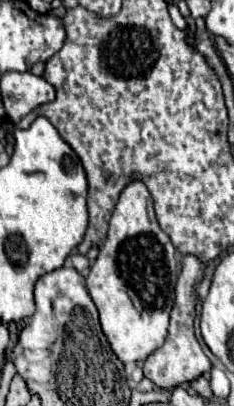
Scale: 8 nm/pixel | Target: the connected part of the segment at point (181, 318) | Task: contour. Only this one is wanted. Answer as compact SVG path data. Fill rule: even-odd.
M181 255L181 271L179 271L179 279L175 285L175 305L171 311L169 335L167 335L165 343L157 351L153 351L153 355L149 355L145 359L145 365L143 365L145 377L151 379L161 389L171 389L181 383L189 383L211 369L211 361L199 347L195 329L193 329L195 305L197 305L197 285L205 277L205 267L207 265L197 255Z

